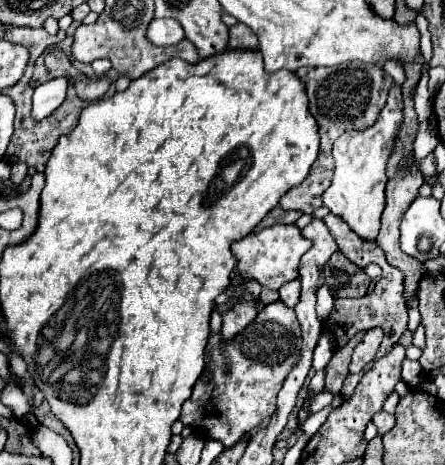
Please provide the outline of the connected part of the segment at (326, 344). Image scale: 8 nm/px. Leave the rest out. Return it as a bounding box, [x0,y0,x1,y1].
[312,331,333,371]

